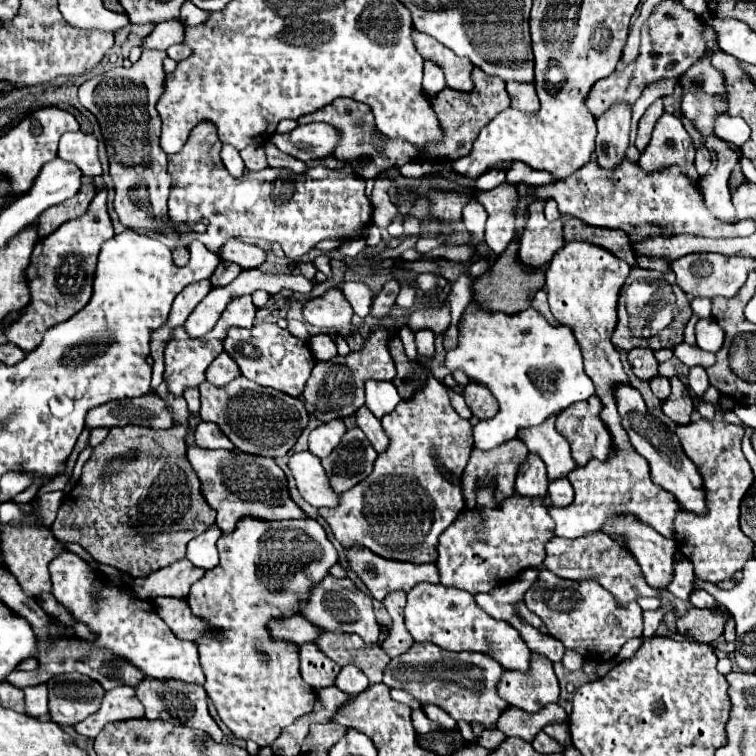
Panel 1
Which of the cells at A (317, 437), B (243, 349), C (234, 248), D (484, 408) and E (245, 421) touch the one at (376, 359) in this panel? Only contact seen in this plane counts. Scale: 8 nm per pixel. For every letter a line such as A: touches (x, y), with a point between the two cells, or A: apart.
A: touches (332, 419)
B: touches (307, 378)
C: apart
D: apart
E: touches (304, 405)

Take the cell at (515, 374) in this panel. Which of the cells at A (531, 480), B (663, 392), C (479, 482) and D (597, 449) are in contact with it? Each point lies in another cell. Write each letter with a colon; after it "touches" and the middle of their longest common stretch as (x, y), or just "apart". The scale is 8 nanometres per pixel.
A: apart
B: apart
C: touches (495, 446)
D: touches (574, 403)

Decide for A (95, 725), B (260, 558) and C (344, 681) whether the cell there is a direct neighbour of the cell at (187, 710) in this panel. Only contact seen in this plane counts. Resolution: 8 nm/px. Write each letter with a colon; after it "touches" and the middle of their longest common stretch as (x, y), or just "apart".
A: touches (140, 702)
B: touches (205, 691)
C: apart

